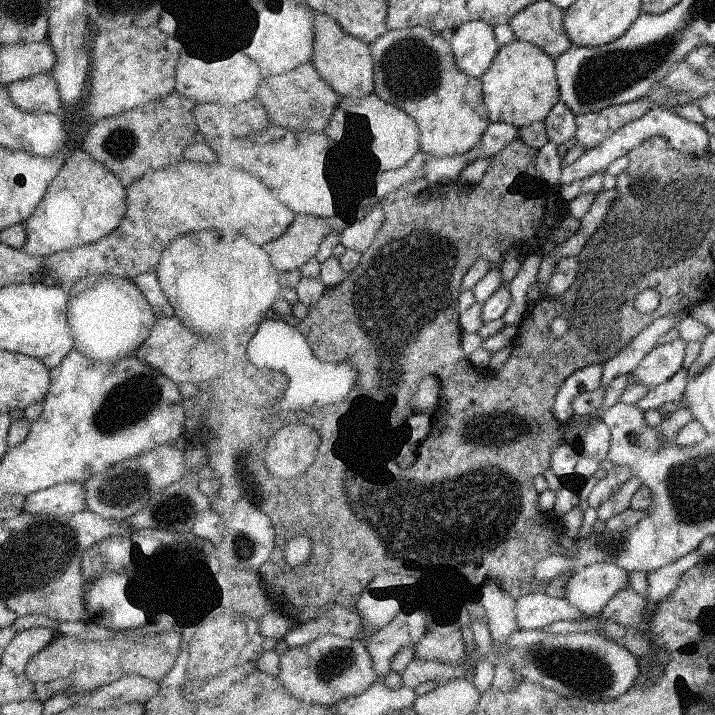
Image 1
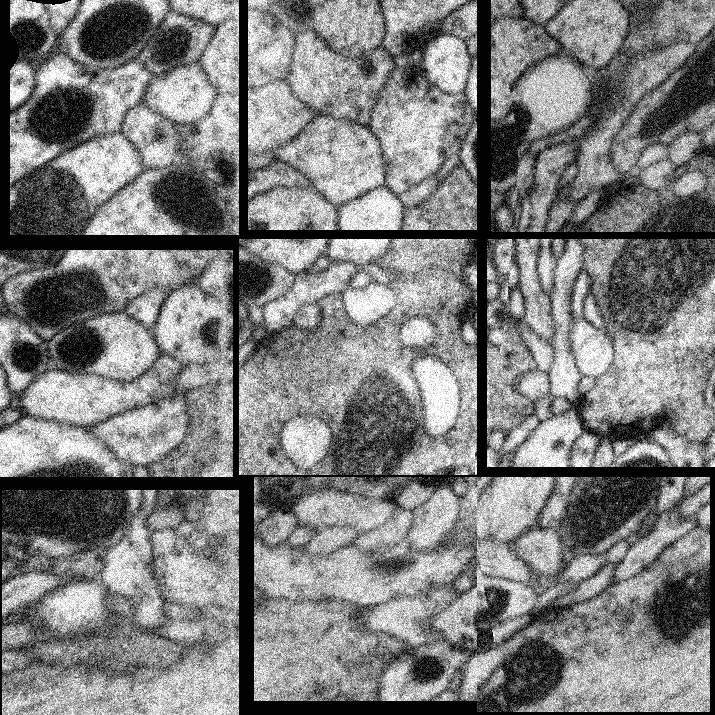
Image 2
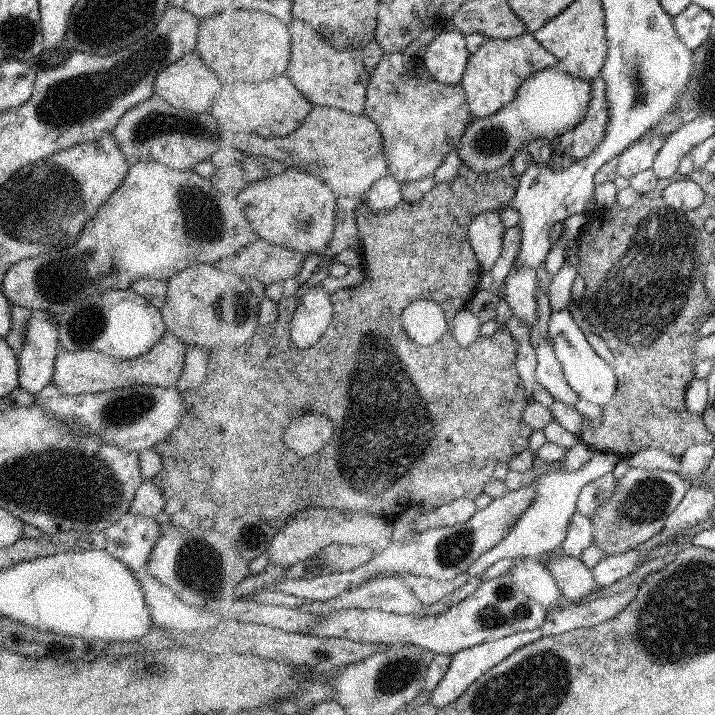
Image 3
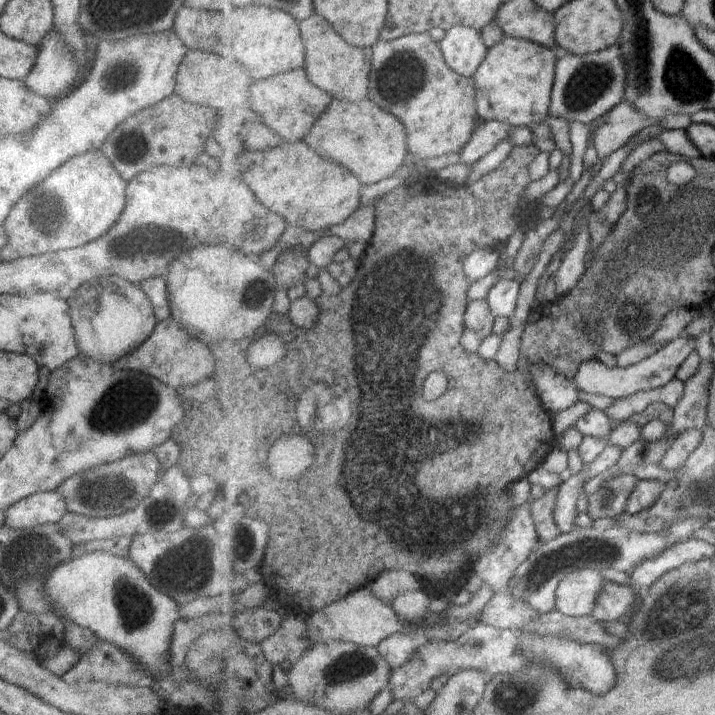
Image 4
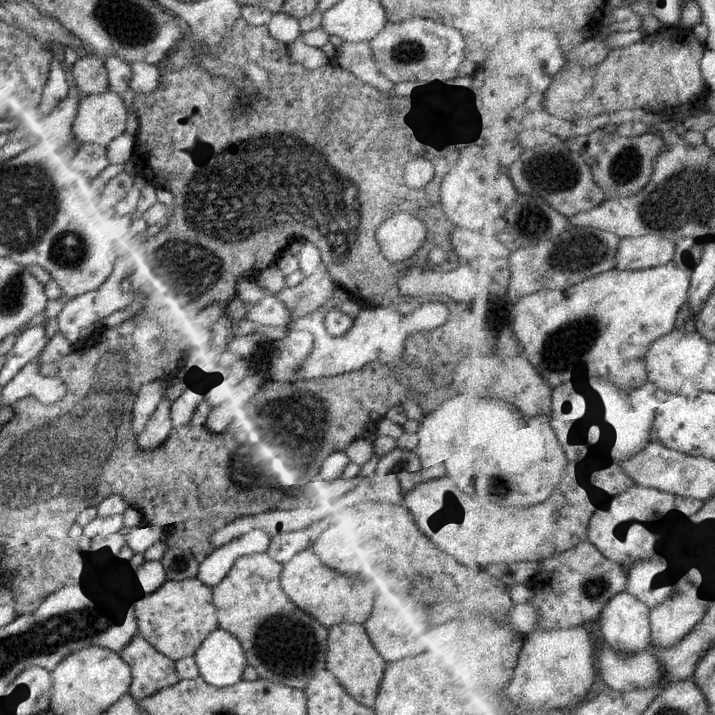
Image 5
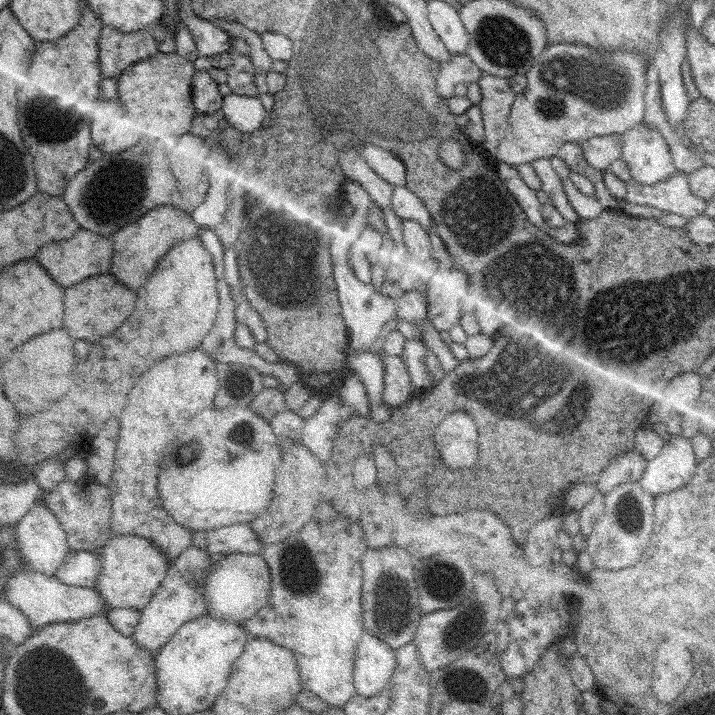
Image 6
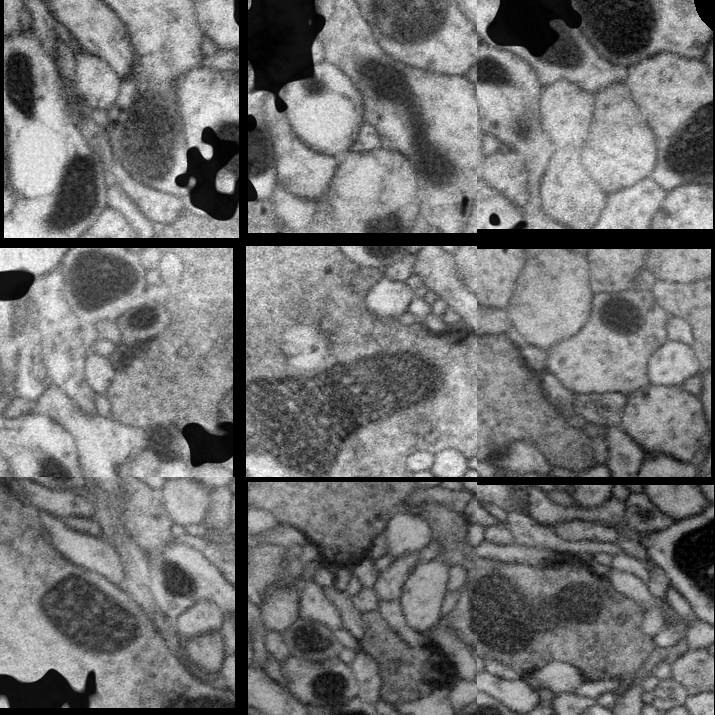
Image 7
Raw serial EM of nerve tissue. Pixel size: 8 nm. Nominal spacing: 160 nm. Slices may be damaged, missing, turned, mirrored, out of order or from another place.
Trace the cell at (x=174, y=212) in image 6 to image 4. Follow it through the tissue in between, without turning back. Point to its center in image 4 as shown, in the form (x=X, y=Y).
(x=372, y=144)

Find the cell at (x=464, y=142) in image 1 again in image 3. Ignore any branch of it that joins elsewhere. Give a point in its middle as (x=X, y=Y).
(x=422, y=121)

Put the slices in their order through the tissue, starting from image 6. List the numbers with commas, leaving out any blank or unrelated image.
6, 5, 1, 4, 7, 3, 2

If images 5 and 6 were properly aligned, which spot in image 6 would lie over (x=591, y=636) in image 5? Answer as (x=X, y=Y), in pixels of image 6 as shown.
(x=23, y=496)

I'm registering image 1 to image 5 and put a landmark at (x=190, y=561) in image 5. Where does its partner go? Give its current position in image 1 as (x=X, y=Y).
(x=518, y=139)

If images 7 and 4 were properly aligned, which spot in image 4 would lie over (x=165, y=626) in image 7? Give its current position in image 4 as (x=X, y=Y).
(x=559, y=624)

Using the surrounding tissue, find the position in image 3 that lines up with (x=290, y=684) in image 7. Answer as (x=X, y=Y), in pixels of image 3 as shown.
(x=638, y=532)

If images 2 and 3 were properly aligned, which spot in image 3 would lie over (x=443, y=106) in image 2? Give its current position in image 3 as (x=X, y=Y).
(x=433, y=105)

